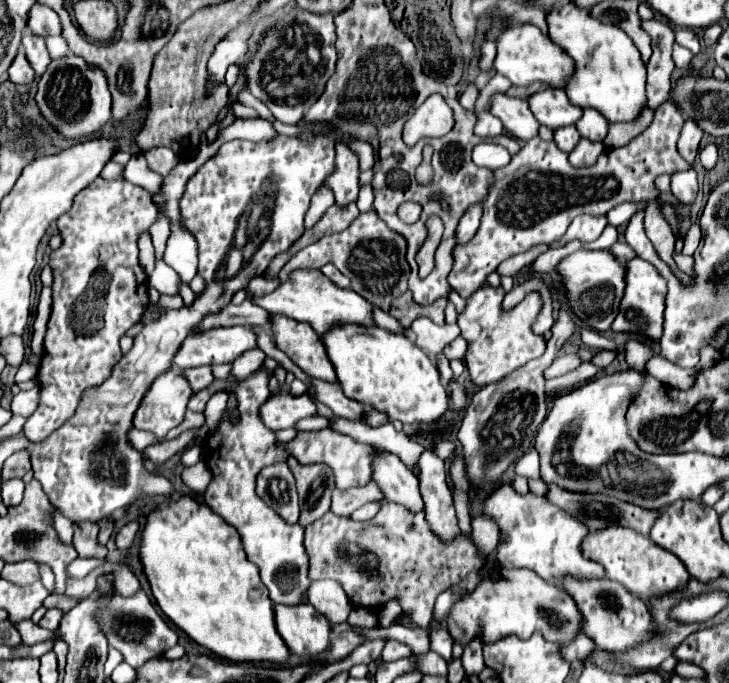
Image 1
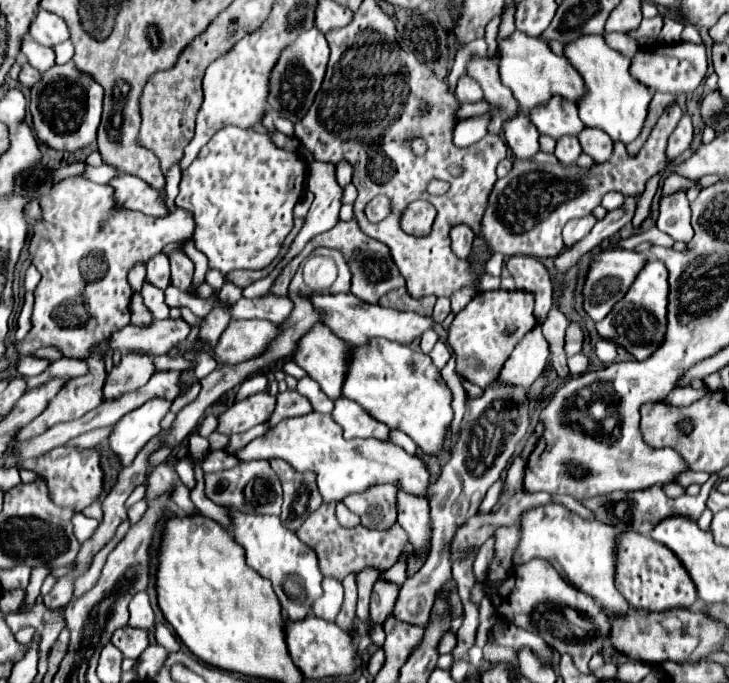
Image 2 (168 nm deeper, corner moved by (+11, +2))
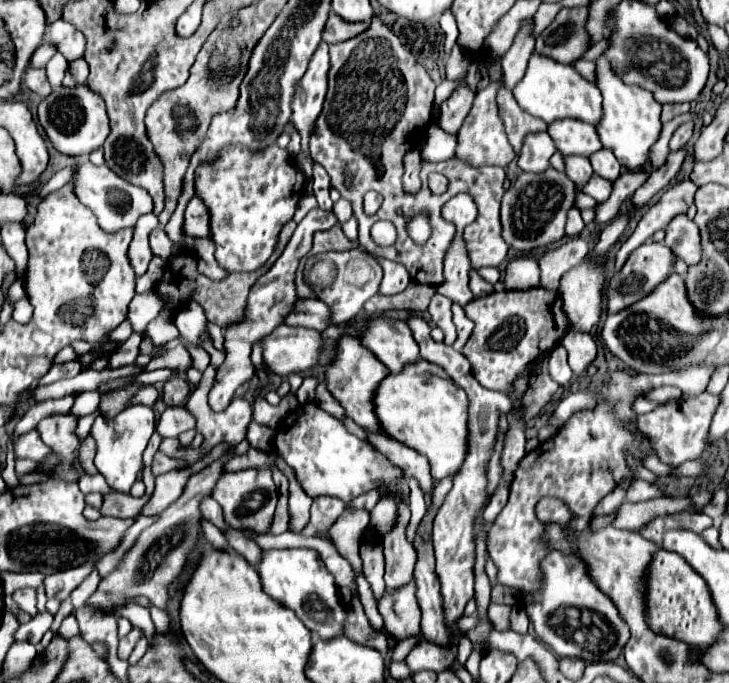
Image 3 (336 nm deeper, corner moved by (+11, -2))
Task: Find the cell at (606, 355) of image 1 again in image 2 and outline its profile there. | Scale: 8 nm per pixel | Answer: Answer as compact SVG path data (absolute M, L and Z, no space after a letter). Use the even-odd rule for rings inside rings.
M581 352L568 359L570 374L577 376L587 371L589 366L588 358Z

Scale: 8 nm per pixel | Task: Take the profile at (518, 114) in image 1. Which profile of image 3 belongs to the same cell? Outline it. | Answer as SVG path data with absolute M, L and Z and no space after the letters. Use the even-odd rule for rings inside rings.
M546 132L528 134L518 154L518 166L526 172L544 172L550 166L550 156L556 152L552 138Z

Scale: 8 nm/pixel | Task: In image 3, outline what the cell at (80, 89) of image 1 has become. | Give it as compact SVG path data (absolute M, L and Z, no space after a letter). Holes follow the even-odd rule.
M80 84L74 88L68 88L68 86L52 88L52 92L38 104L36 114L52 146L66 156L86 156L86 154L70 154L70 152L90 154L96 148L100 148L104 144L104 138L108 136L108 116L104 110L104 100L86 84Z

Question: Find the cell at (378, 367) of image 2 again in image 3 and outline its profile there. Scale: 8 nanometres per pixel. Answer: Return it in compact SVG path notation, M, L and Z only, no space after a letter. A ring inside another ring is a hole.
M420 358L404 366L402 372L388 374L378 384L372 404L380 428L388 436L404 442L428 458L432 478L442 480L444 476L456 474L466 456L468 400L466 392L456 386L440 366Z

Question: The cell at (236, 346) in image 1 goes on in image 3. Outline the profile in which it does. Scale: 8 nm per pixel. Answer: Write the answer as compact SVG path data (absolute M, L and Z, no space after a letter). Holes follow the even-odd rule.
M278 326L272 334L260 340L262 356L268 366L278 376L288 376L292 372L304 372L316 364L318 352L322 348L322 338L318 330Z

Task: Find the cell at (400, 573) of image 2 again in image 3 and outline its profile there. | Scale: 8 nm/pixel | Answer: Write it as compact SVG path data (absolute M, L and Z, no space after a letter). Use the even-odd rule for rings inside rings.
M408 479L409 493L409 507L411 511L411 519L406 528L406 538L408 542L414 542L414 534L416 534L417 527L426 514L426 503L424 500L424 493L416 479Z

